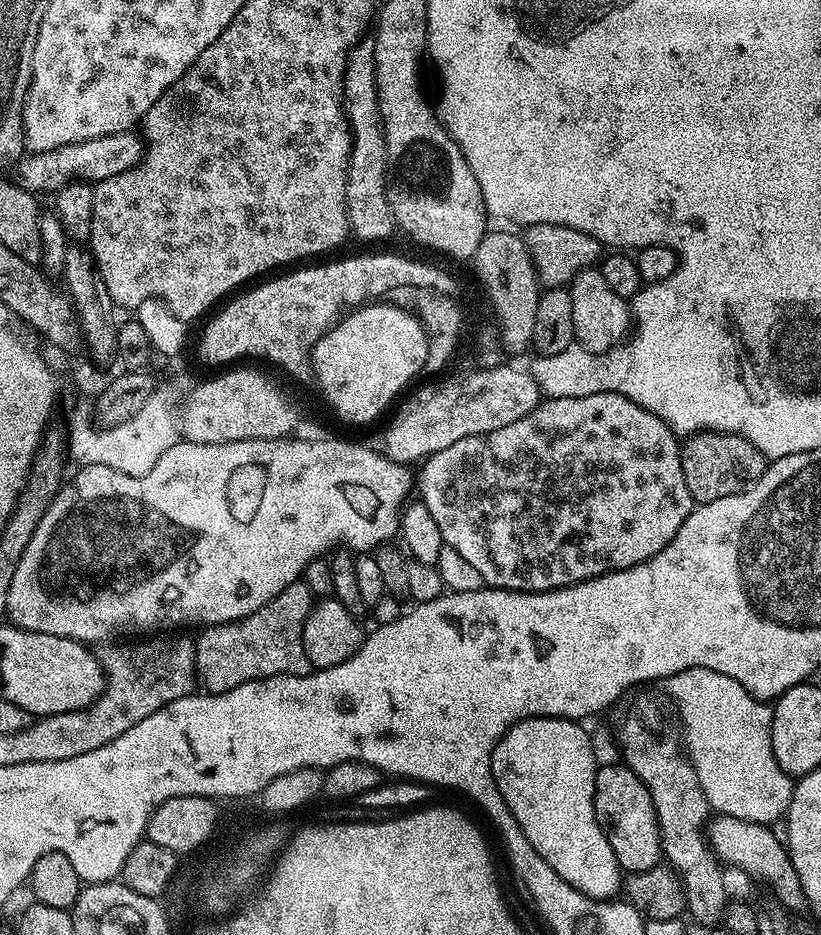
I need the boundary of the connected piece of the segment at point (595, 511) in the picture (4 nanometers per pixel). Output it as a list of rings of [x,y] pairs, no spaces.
[[[599,392],[578,398],[554,396],[541,399],[539,406],[530,410],[526,418],[518,418],[518,422],[510,422],[510,426],[502,426],[502,430],[490,430],[462,438],[454,442],[454,446],[446,446],[446,450],[427,457],[419,468],[420,476],[418,472],[414,480],[418,492],[420,488],[419,503],[424,504],[426,510],[430,510],[434,522],[438,522],[438,530],[442,530],[445,545],[453,547],[470,562],[481,574],[487,587],[505,588],[511,592],[549,592],[646,562],[672,541],[674,534],[678,534],[678,526],[686,522],[694,507],[690,490],[686,490],[686,478],[682,478],[677,433],[666,422],[662,422],[662,418],[650,414],[650,410],[630,402],[630,398],[617,392]]]

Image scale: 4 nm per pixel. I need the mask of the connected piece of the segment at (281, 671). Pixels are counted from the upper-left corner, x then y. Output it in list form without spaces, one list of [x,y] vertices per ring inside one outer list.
[[[303,579],[294,581],[270,602],[229,624],[203,629],[196,640],[196,679],[208,694],[229,692],[251,680],[268,676],[310,676],[314,669],[304,649],[304,623],[312,612],[314,597]]]

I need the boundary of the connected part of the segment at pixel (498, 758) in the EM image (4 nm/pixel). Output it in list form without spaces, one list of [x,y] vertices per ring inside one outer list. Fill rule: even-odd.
[[[537,716],[531,720],[519,720],[519,722],[516,723],[513,728],[508,729],[508,733],[496,743],[496,749],[492,752],[492,776],[496,780],[496,785],[502,794],[502,798],[506,802],[506,806],[514,814],[514,818],[518,822],[522,834],[526,834],[530,846],[534,846],[534,850],[538,850],[538,854],[552,867],[554,874],[558,874],[567,884],[574,886],[574,890],[578,890],[590,898],[594,898],[595,900],[611,900],[621,891],[622,869],[620,863],[614,858],[614,850],[608,841],[608,833],[600,827],[600,822],[596,819],[594,790],[596,789],[596,770],[598,765],[592,753],[592,736],[589,735],[589,733],[584,733],[580,728],[583,727],[581,727],[577,721],[556,720],[553,716]]]

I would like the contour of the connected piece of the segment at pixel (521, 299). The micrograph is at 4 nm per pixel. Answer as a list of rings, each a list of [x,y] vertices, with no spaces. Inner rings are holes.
[[[485,231],[478,250],[470,261],[476,267],[476,276],[496,311],[499,342],[505,353],[529,351],[534,334],[534,314],[538,314],[538,302],[542,291],[530,254],[519,235],[512,232]]]

